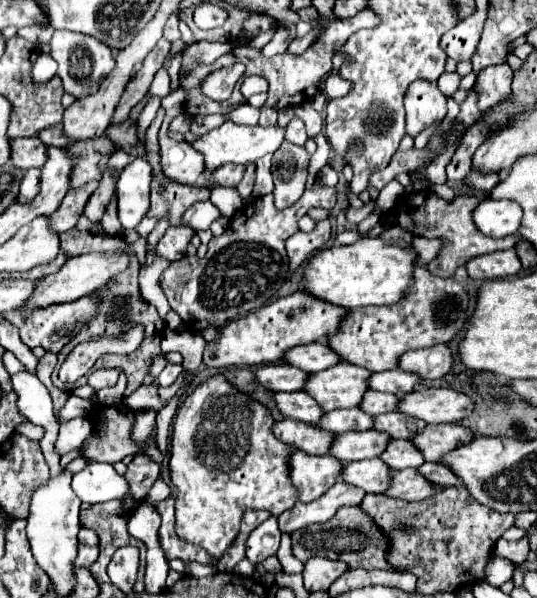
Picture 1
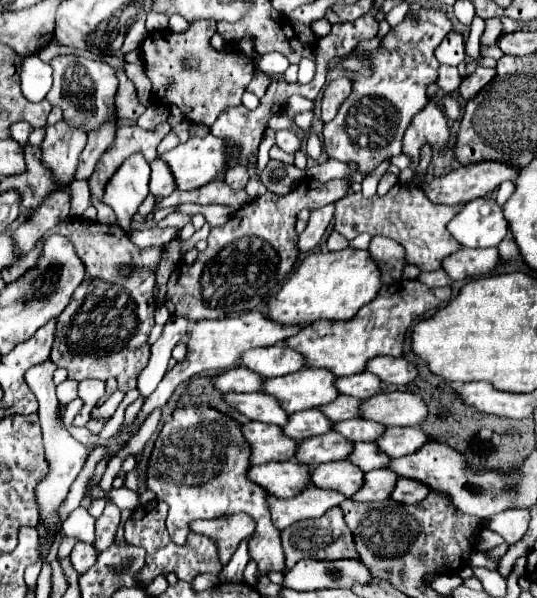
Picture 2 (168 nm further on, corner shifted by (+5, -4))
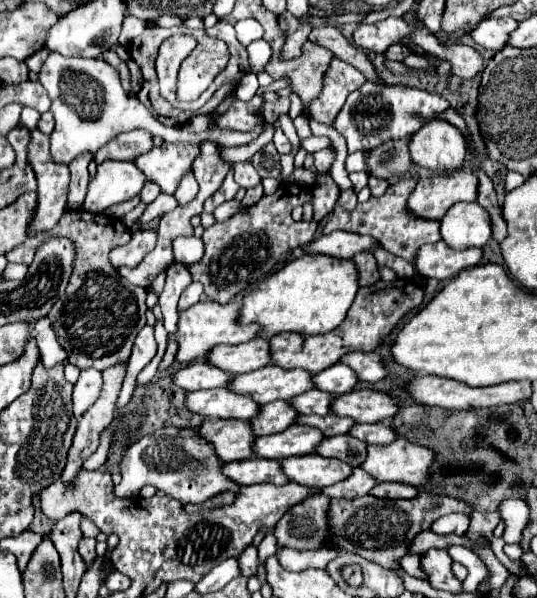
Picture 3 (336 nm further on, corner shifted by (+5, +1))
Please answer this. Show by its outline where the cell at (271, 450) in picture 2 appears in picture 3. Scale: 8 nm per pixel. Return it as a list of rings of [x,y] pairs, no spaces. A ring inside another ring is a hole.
[[[205,419],[195,427],[195,431],[201,439],[215,447],[215,453],[223,463],[253,457],[251,441],[255,441],[255,435],[247,429],[247,421]]]

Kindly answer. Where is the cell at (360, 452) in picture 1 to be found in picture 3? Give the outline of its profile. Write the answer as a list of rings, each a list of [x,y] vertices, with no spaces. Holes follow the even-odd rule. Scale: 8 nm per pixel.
[[[291,425],[281,433],[257,437],[253,443],[253,453],[263,459],[273,459],[279,461],[283,457],[293,457],[301,455],[305,451],[315,451],[315,445],[323,441],[323,433],[319,429],[311,429],[307,425]],[[273,453],[273,455],[269,455]]]

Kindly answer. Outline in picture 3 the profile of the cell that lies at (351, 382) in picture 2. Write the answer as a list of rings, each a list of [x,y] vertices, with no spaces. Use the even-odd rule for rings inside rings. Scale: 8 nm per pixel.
[[[335,363],[329,369],[323,369],[321,373],[315,373],[311,377],[315,389],[333,393],[333,395],[343,395],[355,389],[357,381],[355,381],[355,373],[351,373],[351,369],[347,369],[347,365],[343,363]]]

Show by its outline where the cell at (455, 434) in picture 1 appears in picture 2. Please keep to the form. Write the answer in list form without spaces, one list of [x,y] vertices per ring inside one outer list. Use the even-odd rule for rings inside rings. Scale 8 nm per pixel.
[[[389,428],[375,444],[391,458],[401,458],[407,454],[415,454],[429,440],[431,438],[421,428]]]

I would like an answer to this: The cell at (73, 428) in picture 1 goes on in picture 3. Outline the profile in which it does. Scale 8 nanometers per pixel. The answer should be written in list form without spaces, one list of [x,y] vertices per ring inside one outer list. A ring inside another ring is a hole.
[[[83,369],[75,389],[73,389],[73,411],[77,417],[81,417],[95,401],[95,397],[99,397],[99,389],[101,389],[101,373],[97,369]]]

